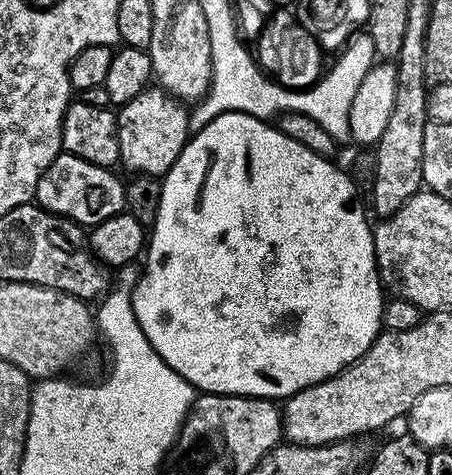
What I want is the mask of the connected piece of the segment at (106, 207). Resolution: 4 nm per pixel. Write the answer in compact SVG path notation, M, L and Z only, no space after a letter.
M61 152L46 167L42 179L38 179L35 204L46 211L57 213L59 217L68 217L81 227L91 227L110 219L115 213L123 213L126 209L126 185L115 177L112 169L103 169L94 163L86 163L86 159L78 159L78 155Z

